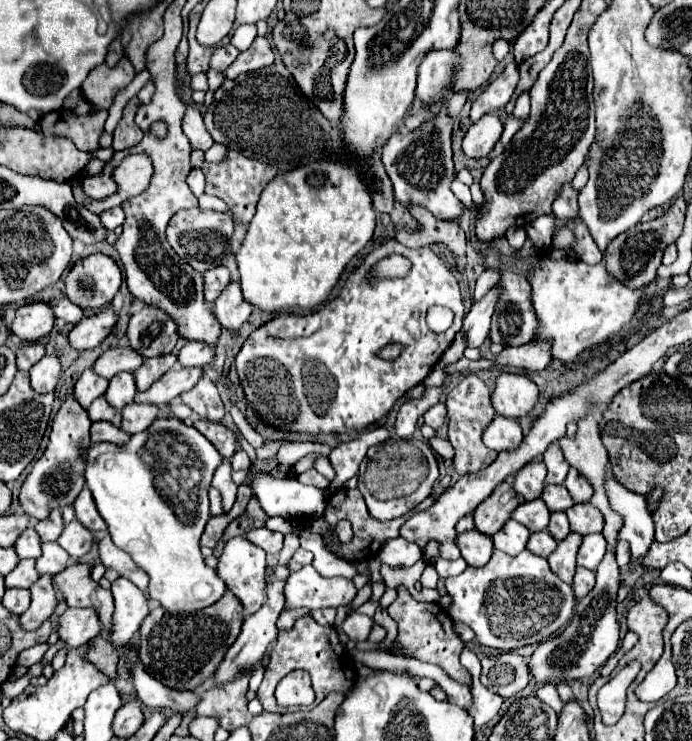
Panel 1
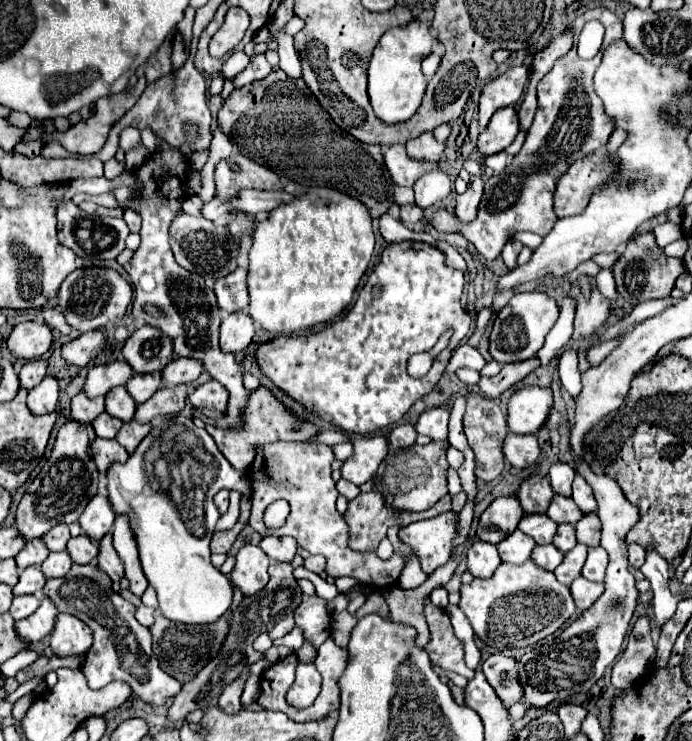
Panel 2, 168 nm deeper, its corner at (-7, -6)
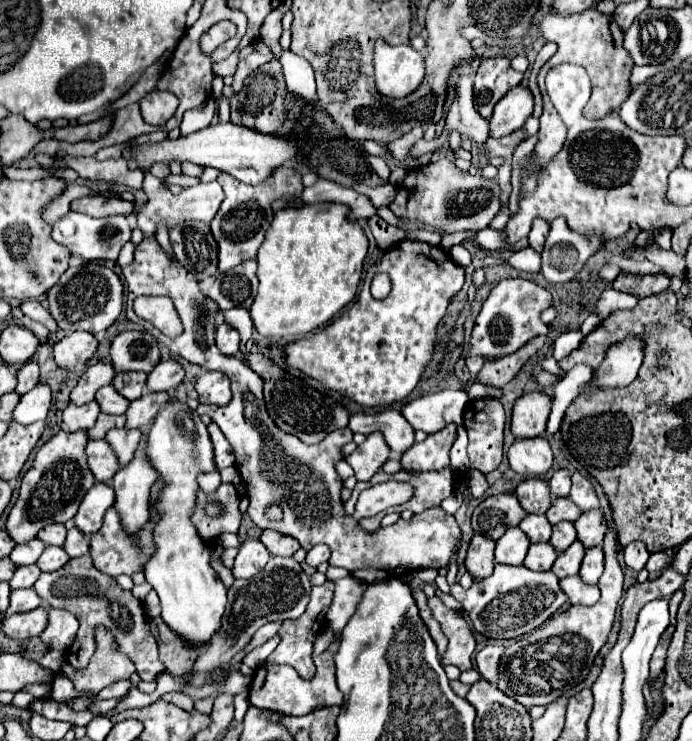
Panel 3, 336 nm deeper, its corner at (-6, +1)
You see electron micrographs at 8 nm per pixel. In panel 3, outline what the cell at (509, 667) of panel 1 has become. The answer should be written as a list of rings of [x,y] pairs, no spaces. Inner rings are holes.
[[[487,645],[475,655],[475,665],[477,665],[481,677],[491,681],[493,685],[497,683],[497,667],[499,667],[501,655],[503,655],[503,647],[499,647],[499,645]]]

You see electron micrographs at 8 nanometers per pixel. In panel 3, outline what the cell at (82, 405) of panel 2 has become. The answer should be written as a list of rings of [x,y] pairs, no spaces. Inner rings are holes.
[[[95,401],[87,403],[87,405],[69,405],[65,411],[63,411],[63,429],[73,433],[73,431],[89,431],[95,421],[97,421],[97,415],[99,415],[99,405]]]

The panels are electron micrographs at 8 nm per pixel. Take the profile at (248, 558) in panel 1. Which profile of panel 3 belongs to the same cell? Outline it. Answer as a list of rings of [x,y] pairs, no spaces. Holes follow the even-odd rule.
[[[257,539],[245,541],[245,543],[241,543],[239,555],[235,557],[233,575],[239,579],[249,579],[265,567],[269,557],[271,557],[271,553],[267,551],[267,547],[261,541],[257,541]]]

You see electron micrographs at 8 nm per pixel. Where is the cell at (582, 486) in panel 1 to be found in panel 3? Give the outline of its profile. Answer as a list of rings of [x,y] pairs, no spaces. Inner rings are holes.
[[[573,473],[573,487],[571,487],[571,501],[581,509],[581,511],[591,511],[591,509],[599,509],[599,499],[597,493],[593,489],[593,485],[589,483],[589,479],[585,479],[581,473]]]

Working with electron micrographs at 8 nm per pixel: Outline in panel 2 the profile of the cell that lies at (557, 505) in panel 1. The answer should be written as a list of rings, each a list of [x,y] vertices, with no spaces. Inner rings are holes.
[[[554,496],[552,504],[546,512],[556,524],[576,524],[584,514],[580,512],[580,508],[574,504],[572,498],[564,498],[564,496]]]

